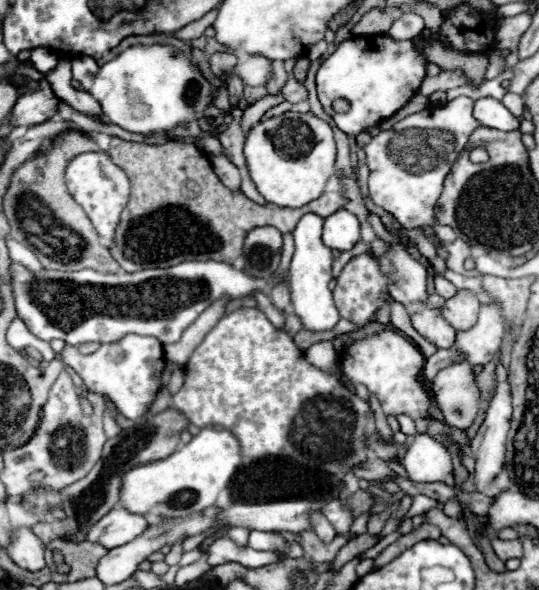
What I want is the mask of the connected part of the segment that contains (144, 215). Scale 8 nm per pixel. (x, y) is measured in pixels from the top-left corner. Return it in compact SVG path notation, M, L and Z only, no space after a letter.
M112 136L110 158L130 178L132 192L128 206L122 212L110 248L114 260L126 272L142 268L168 268L182 260L224 260L232 264L242 254L244 236L258 226L274 226L280 232L292 232L306 212L316 212L322 218L334 214L348 204L342 192L324 192L318 200L302 208L260 206L248 200L242 192L232 192L220 184L210 160L196 144L168 140L166 144L138 144Z

